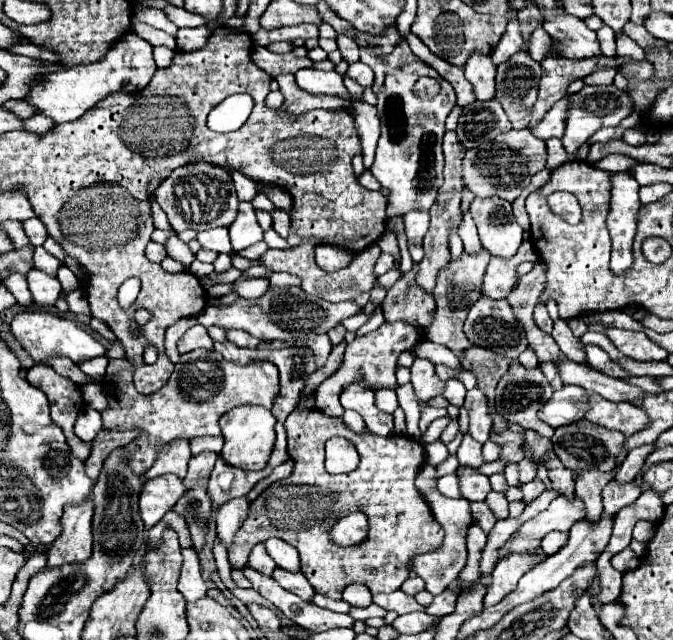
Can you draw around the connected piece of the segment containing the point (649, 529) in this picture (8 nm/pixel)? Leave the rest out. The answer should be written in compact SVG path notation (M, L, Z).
M640 520L636 523L632 537L633 539L637 539L637 541L649 541L649 537L653 537L655 534L655 526L651 522Z

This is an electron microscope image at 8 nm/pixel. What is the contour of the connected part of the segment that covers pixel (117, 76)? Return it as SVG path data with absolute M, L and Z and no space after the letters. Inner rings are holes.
M133 31L125 33L113 47L111 51L97 63L87 65L87 67L63 67L59 63L49 63L47 73L39 75L29 83L29 91L23 97L31 107L35 107L37 113L51 117L55 123L63 121L73 121L81 117L87 109L91 109L97 101L107 97L109 93L123 89L123 91L141 91L151 77L155 75L157 67L153 61L153 47L137 37Z

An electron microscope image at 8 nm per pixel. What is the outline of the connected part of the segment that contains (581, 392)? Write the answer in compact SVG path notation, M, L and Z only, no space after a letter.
M563 385L559 391L553 391L553 397L539 409L539 417L557 429L561 425L571 425L583 419L585 411L587 391L575 385Z

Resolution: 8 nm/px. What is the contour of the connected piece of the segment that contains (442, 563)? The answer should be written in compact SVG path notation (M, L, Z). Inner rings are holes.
M425 463L417 475L417 489L423 493L425 501L429 503L433 515L437 515L437 523L443 527L445 531L445 539L443 539L443 545L437 547L435 551L429 551L429 553L423 553L423 555L417 555L413 557L413 561L409 563L411 571L414 571L425 579L425 587L429 593L437 595L441 591L447 589L449 581L453 581L459 571L465 567L465 561L467 561L467 549L465 549L465 537L467 537L467 529L469 525L473 523L471 519L471 511L469 511L469 501L467 499L447 499L443 497L437 487L435 487L435 467Z

